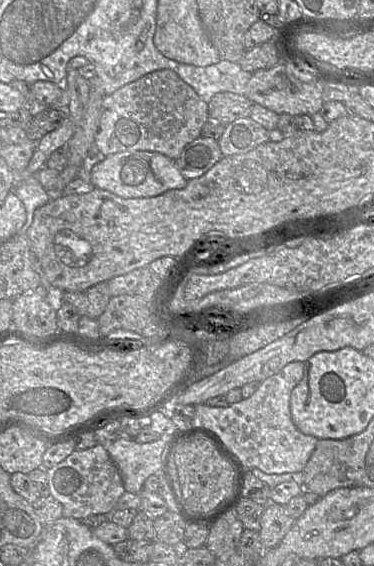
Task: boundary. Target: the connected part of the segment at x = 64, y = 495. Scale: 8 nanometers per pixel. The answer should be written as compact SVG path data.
M102 444L74 450L66 459L46 470L51 495L63 506L63 517L84 519L110 512L126 492L122 478Z

